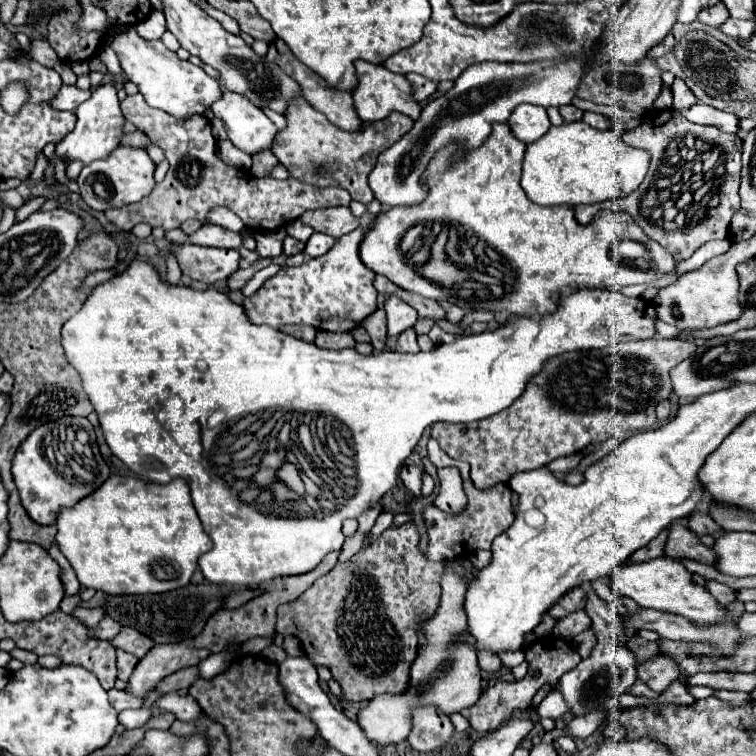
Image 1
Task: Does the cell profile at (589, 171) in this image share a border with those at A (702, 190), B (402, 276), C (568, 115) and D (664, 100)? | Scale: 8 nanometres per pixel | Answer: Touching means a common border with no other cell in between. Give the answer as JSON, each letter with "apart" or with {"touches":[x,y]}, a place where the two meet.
{"A":{"touches":[636,188]},"B":{"touches":[526,193]},"C":{"touches":[572,121]},"D":"apart"}

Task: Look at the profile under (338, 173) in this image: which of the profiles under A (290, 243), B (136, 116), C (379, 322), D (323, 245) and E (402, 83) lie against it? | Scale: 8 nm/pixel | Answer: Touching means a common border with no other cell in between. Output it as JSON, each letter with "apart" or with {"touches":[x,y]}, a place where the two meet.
{"A":"apart","B":{"touches":[323,187]},"C":"apart","D":"apart","E":{"touches":[389,115]}}

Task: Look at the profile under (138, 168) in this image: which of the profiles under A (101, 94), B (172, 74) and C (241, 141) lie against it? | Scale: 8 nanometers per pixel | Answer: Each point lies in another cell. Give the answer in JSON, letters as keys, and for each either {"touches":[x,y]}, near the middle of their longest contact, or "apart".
{"A":{"touches":[105,157]},"B":"apart","C":"apart"}

